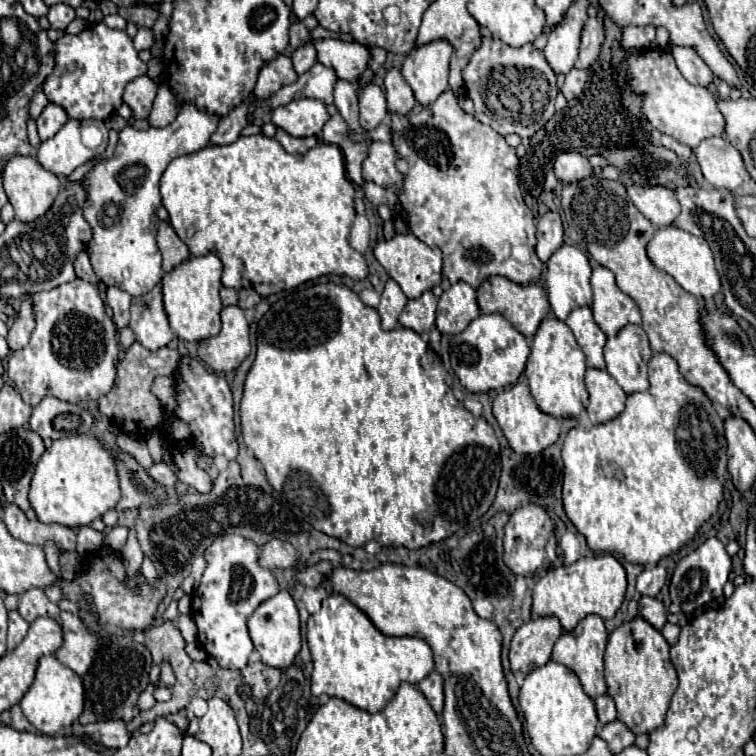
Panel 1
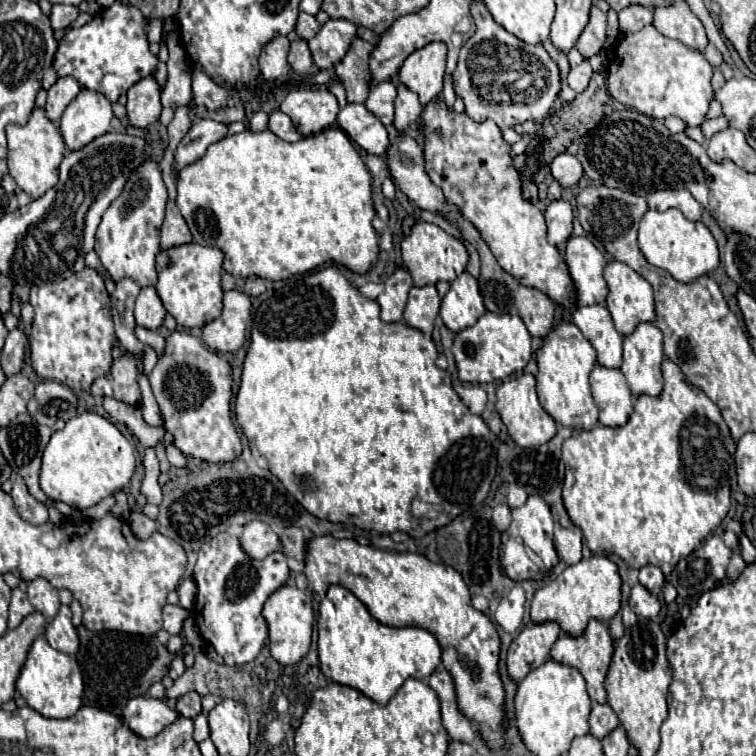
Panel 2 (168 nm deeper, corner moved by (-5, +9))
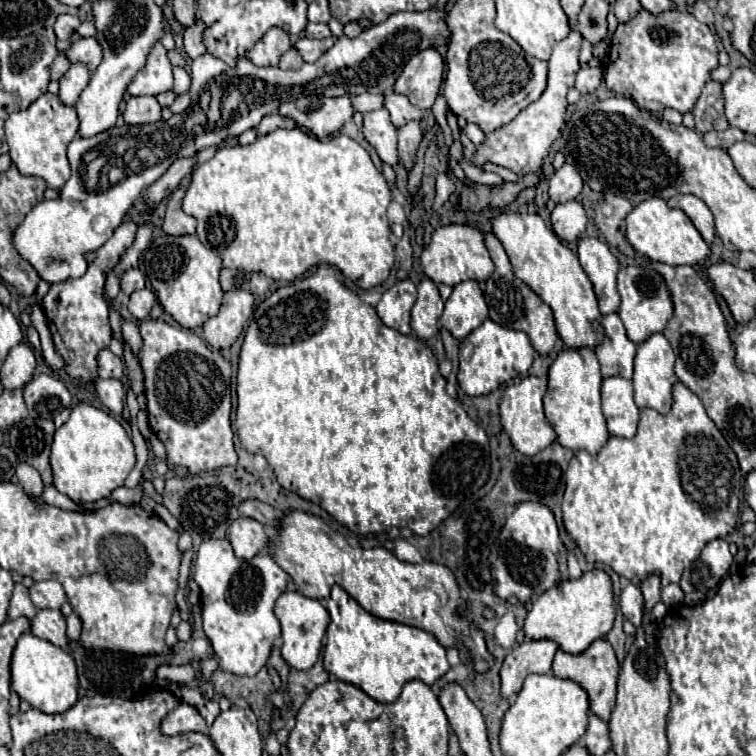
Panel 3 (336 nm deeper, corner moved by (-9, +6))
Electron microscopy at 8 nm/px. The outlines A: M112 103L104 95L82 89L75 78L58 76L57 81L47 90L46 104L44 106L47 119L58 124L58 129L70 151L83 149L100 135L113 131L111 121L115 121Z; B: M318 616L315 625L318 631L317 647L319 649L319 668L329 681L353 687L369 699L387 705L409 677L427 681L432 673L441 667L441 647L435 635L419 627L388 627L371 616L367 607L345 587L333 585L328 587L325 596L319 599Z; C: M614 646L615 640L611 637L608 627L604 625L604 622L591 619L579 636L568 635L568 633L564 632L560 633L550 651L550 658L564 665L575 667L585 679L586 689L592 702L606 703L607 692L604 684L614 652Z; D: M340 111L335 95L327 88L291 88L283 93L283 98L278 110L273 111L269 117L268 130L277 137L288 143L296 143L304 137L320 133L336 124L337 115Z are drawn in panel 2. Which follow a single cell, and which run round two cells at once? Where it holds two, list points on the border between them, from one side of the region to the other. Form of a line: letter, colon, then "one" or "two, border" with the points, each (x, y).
A: two, border (81, 88), (62, 112), (58, 123)
B: one
C: one
D: two, border (278, 110), (286, 114), (293, 125), (304, 136)

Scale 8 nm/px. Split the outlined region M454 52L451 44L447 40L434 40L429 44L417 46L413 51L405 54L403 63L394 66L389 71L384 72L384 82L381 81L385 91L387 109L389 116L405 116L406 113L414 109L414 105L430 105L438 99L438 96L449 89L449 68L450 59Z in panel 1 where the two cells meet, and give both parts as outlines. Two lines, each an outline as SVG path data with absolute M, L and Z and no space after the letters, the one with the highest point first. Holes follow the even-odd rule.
M434 40L405 54L399 70L421 105L430 105L449 89L450 59L454 52L447 40Z
M399 66L392 67L383 75L386 78L384 78L384 82L381 81L381 84L385 91L389 116L394 114L405 116L414 109L414 105L417 103L412 88L402 78Z

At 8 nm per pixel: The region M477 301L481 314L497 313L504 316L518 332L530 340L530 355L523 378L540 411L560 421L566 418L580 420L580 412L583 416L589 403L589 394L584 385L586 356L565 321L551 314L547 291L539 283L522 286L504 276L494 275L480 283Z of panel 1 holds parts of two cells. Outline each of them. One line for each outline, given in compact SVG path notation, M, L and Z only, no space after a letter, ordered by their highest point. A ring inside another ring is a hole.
M500 275L490 276L480 283L477 288L477 301L481 314L497 313L504 316L527 340L535 336L542 321L551 314L547 291L539 283L522 286Z
M550 314L542 321L535 336L530 340L530 355L525 364L524 380L541 412L562 421L566 418L580 420L580 412L587 411L589 394L584 385L587 360L584 352L565 321Z

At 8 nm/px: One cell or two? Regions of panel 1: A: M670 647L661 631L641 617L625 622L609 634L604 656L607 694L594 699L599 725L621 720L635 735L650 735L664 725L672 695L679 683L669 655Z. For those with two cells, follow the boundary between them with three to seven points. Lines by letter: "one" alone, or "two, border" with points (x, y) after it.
A: two, border (607, 692), (615, 705), (617, 718)

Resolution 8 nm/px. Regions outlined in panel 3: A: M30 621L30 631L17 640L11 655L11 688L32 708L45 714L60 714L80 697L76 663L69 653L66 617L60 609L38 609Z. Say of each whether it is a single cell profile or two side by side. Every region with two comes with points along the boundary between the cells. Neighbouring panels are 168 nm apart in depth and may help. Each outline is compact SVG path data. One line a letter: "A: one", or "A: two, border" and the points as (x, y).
A: two, border (28, 632), (46, 639), (68, 652)

